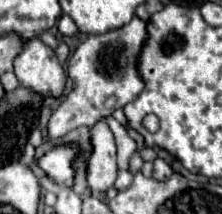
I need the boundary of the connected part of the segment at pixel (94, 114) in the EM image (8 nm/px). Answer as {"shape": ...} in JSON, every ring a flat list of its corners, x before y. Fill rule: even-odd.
{"shape":[[133,17,131,23,127,23,119,29,107,31,101,35,89,35,85,41,79,43,79,47,69,57,69,65,67,65,67,77,73,81,73,87,63,97,63,101,59,103,59,107,53,111,53,115,49,119,49,137,51,139,59,139,59,137,67,135,67,131,81,127,81,125,93,127,95,123,111,117,113,109,103,107,105,99,109,99,109,97,117,99,119,109,123,109,127,103,131,103,139,97,145,83,139,75,137,59,141,55,145,41,147,41,145,21,141,21,139,17]]}

